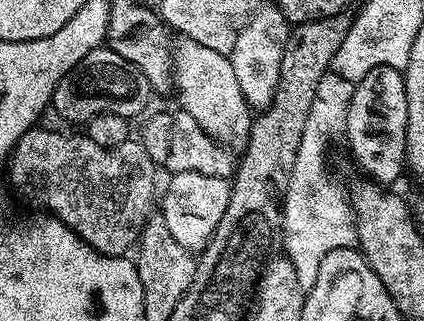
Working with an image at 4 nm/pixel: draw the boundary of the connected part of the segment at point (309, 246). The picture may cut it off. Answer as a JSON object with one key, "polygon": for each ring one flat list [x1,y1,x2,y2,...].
{"polygon":[[327,72,320,84,316,84,316,100,312,100,312,112,308,112,304,137,296,151,296,164,292,164,292,180,288,180,282,208,281,245,286,246,284,256,292,260,300,288,305,291,313,288,321,261,330,250,358,246,358,226,354,222,349,197,330,179,330,170,326,167,330,141,345,131,348,104,352,104,354,88,355,83,333,72]]}

